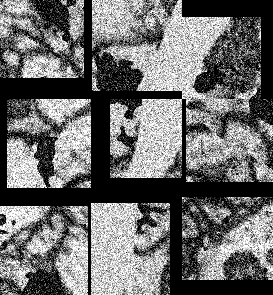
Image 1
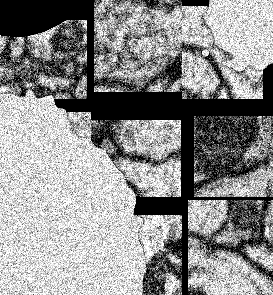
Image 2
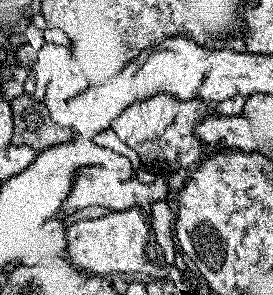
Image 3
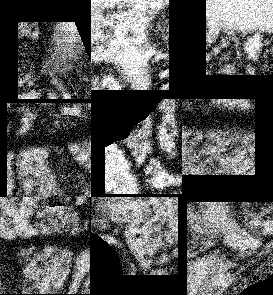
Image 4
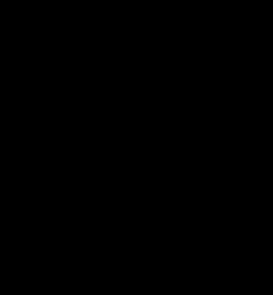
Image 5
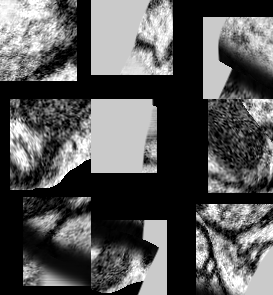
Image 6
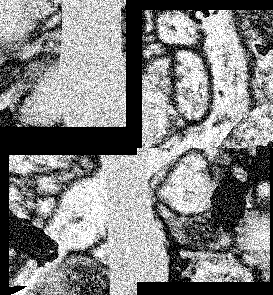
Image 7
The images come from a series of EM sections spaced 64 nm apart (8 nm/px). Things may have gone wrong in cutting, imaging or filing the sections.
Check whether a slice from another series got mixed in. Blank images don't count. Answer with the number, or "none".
none

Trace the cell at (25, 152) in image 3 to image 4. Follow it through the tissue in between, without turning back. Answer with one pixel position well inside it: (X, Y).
(242, 242)

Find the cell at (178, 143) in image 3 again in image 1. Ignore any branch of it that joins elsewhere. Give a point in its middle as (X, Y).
(224, 160)

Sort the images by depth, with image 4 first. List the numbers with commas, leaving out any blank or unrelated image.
4, 3, 2, 1, 7, 6

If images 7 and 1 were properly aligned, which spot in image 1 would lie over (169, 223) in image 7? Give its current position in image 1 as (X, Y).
(27, 127)

